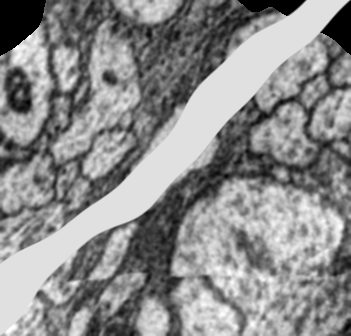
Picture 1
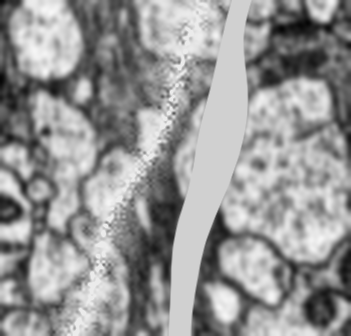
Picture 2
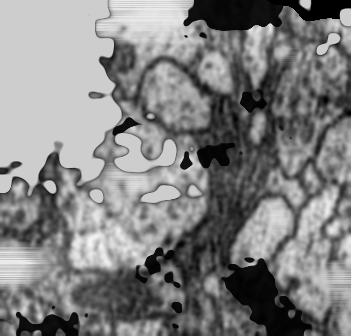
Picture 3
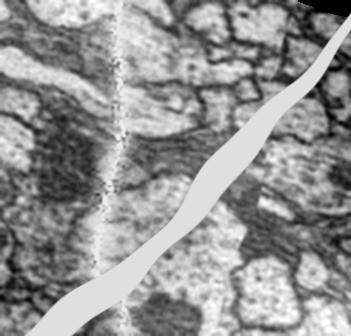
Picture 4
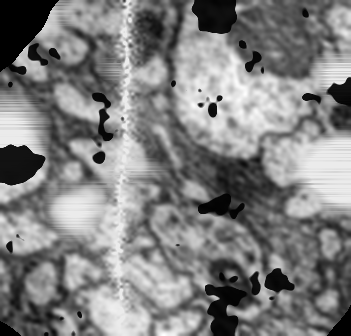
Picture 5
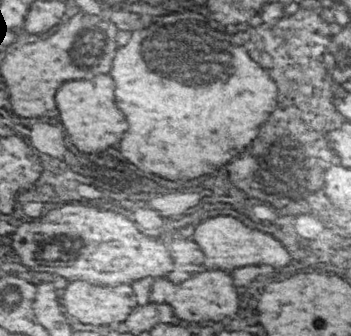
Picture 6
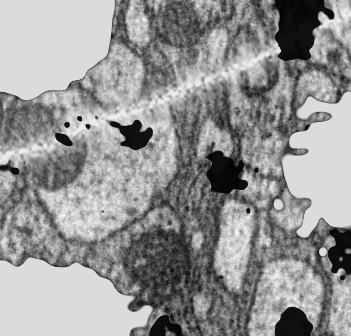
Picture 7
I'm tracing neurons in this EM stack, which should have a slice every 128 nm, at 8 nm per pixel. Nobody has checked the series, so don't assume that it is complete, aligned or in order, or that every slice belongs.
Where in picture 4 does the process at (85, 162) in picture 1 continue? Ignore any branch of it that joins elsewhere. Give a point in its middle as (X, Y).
(142, 111)

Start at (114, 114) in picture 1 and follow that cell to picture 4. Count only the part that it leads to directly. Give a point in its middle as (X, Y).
(161, 53)

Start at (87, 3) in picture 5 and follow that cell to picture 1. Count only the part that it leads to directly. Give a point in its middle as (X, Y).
(283, 137)

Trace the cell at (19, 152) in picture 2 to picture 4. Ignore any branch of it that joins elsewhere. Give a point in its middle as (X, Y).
(207, 20)

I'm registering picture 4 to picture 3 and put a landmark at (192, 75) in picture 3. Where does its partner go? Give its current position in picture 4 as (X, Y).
(297, 287)

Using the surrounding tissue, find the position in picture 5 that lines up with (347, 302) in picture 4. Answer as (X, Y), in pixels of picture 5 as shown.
(346, 219)

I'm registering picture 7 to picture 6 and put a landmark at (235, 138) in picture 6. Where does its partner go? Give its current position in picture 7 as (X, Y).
(126, 207)

